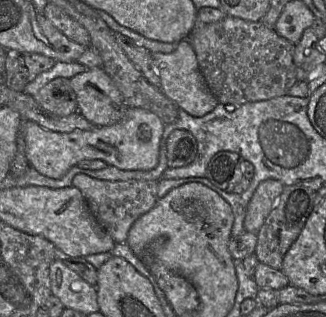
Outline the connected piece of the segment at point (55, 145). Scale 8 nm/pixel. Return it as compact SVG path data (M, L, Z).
M129 108L116 123L95 126L91 130L58 133L33 121L22 121L21 133L30 166L46 177L60 179L82 160L102 160L121 170L152 170L159 162L164 127L165 124L153 112Z

